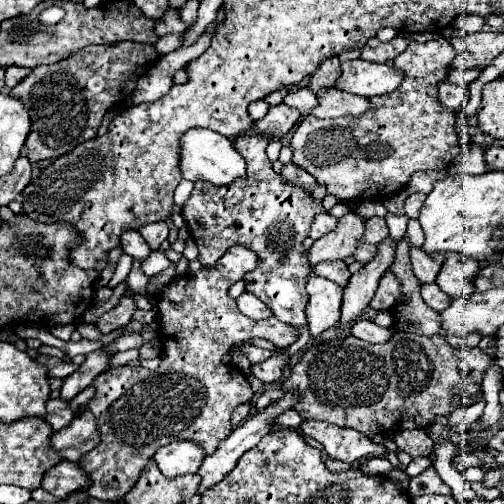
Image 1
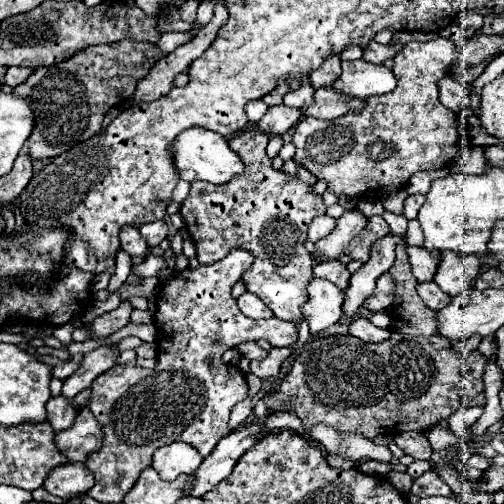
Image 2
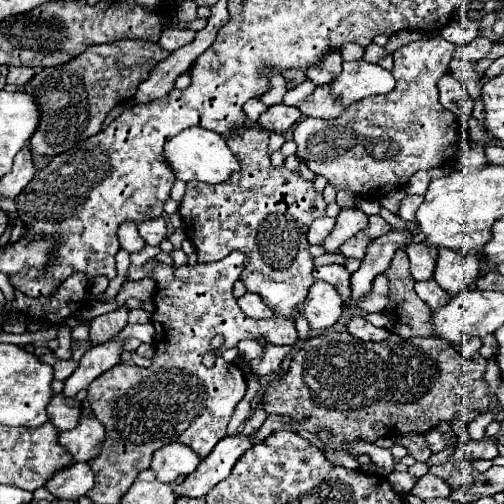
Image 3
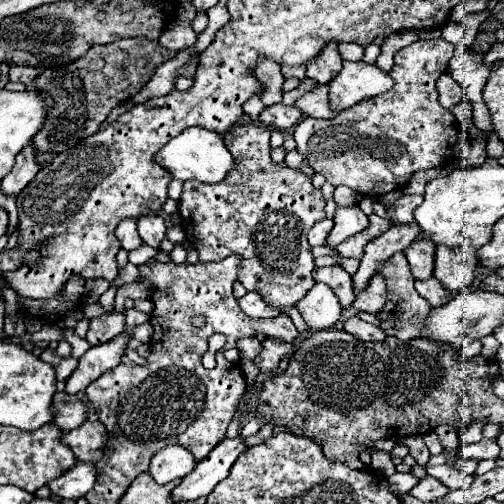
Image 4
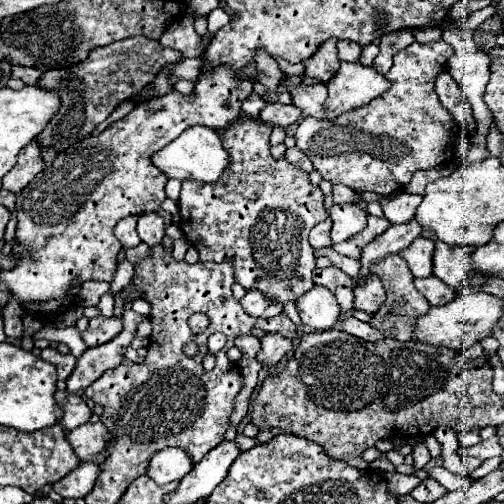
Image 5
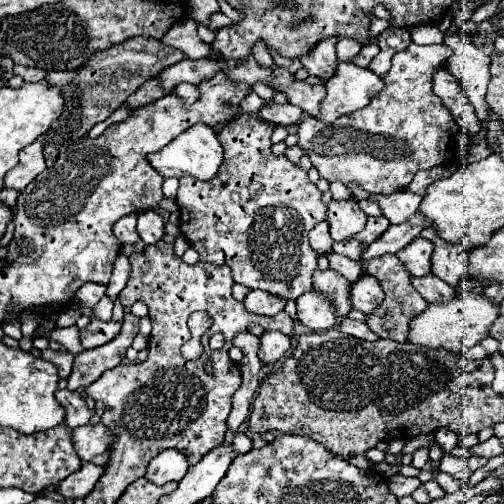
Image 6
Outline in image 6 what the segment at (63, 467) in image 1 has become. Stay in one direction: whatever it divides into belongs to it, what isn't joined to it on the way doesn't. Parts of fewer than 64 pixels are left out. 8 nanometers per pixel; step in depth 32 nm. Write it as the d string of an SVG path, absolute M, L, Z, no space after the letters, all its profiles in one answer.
M82 462L82 466L76 472L72 472L72 476L64 478L56 486L56 492L62 494L64 498L72 498L72 500L84 498L86 494L92 492L92 488L94 488L96 480L100 478L100 474L102 474L100 466L96 466L92 462Z

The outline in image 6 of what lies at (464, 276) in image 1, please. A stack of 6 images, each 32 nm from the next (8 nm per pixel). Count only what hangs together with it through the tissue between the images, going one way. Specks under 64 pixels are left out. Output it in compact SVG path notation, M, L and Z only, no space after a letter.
M426 228L420 236L434 242L432 274L436 274L440 280L450 284L452 288L458 288L464 276L468 274L468 254L472 246L470 244L448 244L436 236L434 228Z

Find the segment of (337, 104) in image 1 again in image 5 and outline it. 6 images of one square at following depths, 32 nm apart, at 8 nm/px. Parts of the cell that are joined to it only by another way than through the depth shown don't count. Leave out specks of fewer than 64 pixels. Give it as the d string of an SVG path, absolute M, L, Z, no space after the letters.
M298 84L292 92L292 104L302 110L306 116L314 118L326 118L328 114L324 112L324 100L326 100L326 84L314 84L314 86L302 86Z

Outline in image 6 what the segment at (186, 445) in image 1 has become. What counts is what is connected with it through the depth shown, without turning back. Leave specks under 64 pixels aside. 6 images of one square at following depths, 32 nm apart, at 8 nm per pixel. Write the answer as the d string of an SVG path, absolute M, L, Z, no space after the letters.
M168 448L150 460L146 478L156 486L162 486L172 480L180 482L186 472L188 472L188 458L184 456L184 452L176 452L174 448Z

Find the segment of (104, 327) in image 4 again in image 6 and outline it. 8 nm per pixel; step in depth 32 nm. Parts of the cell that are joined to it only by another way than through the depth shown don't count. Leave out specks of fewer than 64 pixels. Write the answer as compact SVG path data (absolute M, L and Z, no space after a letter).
M94 318L94 320L90 320L90 324L84 330L80 330L80 340L82 340L84 348L90 350L90 348L98 348L98 346L110 342L114 336L118 336L120 330L122 330L122 322L114 322L114 320L104 322L104 320Z

